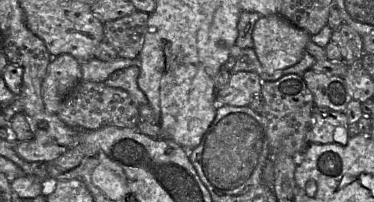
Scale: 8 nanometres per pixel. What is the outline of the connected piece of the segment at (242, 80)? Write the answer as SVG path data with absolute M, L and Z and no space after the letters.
M240 71L232 74L230 76L229 82L225 88L220 91L216 91L216 108L223 105L230 106L247 106L254 99L254 97L259 97L262 89L262 80L258 74L250 71Z

